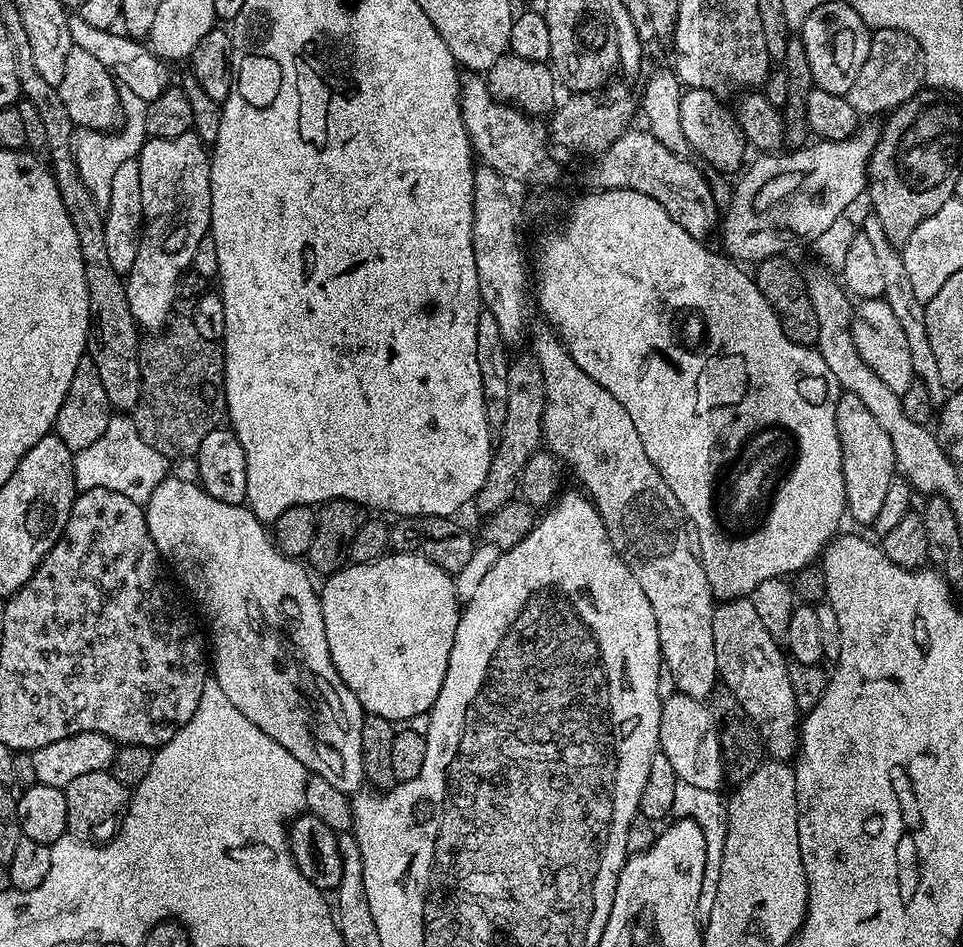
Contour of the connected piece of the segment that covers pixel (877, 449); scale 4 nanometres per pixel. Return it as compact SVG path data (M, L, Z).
M841 391L840 400L836 403L836 425L842 446L842 478L846 482L847 515L853 516L860 524L875 525L878 513L882 510L882 502L890 491L890 482L898 472L894 446L890 446L890 434L882 430L882 425L874 419L874 414L870 414L870 409L857 396L846 391Z

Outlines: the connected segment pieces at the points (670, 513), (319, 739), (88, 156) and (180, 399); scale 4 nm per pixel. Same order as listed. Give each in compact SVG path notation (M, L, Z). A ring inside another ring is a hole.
M539 323L528 328L528 348L541 367L545 382L547 404L543 416L543 443L561 465L569 464L572 467L573 474L580 479L579 487L595 504L614 550L634 574L638 586L642 586L642 594L646 594L650 610L654 610L660 658L666 669L667 679L669 676L676 683L675 691L695 700L707 701L708 695L712 691L715 693L718 688L712 617L714 597L710 582L706 582L706 570L701 557L692 553L692 540L688 537L687 526L684 525L684 507L680 505L678 498L674 498L674 490L666 486L654 462L650 462L650 457L646 455L646 446L642 446L642 438L638 438L638 430L634 430L634 422L630 422L630 414L626 414L622 402L618 402L618 398L614 398L610 390L598 386L598 382L590 378L590 374L576 365L568 349L557 339L547 323Z
M171 474L165 475L164 481L152 489L144 508L144 517L146 526L150 530L150 538L154 538L154 546L167 563L169 560L176 567L181 582L188 587L189 594L196 599L196 604L200 607L205 622L208 623L207 635L210 637L210 648L211 651L212 648L216 651L216 660L214 656L210 668L218 686L222 686L223 692L226 693L226 698L230 698L230 703L237 710L242 710L242 714L246 714L246 718L250 718L250 722L254 722L254 726L258 726L262 734L270 734L270 738L274 738L278 746L286 746L286 750L290 750L290 754L294 754L294 758L298 758L298 762L302 762L302 766L308 769L311 775L326 778L330 786L338 786L338 790L355 794L360 784L365 783L362 770L362 722L366 713L360 707L358 698L354 698L354 694L344 685L342 678L332 665L330 650L326 646L326 626L322 622L322 606L318 588L317 585L314 586L308 581L309 569L293 557L285 556L276 547L269 529L252 513L251 507L218 502L218 498L210 498L210 494L206 494L199 483L178 482L178 478L174 478Z
M125 93L121 97L121 126L116 131L98 132L92 129L81 129L73 139L75 150L75 164L78 166L78 174L90 191L94 202L101 209L108 206L110 200L110 187L114 180L115 171L122 162L128 161L132 156L139 155L141 147L148 139L145 130L147 101L138 98L137 95Z
M173 319L163 330L157 331L140 346L140 397L130 415L138 434L146 446L154 446L169 462L183 456L195 456L202 438L210 430L221 427L226 420L224 407L224 349L217 341L202 338L191 319Z

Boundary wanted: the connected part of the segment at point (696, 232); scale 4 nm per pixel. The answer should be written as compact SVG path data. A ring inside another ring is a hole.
M629 130L622 133L612 145L612 168L600 168L600 176L604 176L604 184L613 184L615 188L633 188L658 202L678 222L678 226L685 228L691 236L697 238L708 238L712 231L718 228L718 214L716 218L716 200L712 197L712 188L708 185L708 180L691 164L692 160L672 154L666 150L661 142L655 140L647 130L635 132Z

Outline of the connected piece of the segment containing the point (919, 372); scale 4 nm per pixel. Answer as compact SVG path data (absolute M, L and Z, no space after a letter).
M868 228L862 235L870 238L870 243L874 246L886 282L886 290L882 298L888 303L890 310L894 310L894 315L902 325L902 331L906 333L906 343L910 345L910 362L914 362L916 379L930 390L933 405L939 406L944 403L946 393L942 386L942 378L938 378L938 366L934 362L934 353L930 350L930 338L926 338L924 304L918 298L914 298L914 290L910 287L910 277L906 274L901 249L890 243L886 238L886 230L882 228Z

